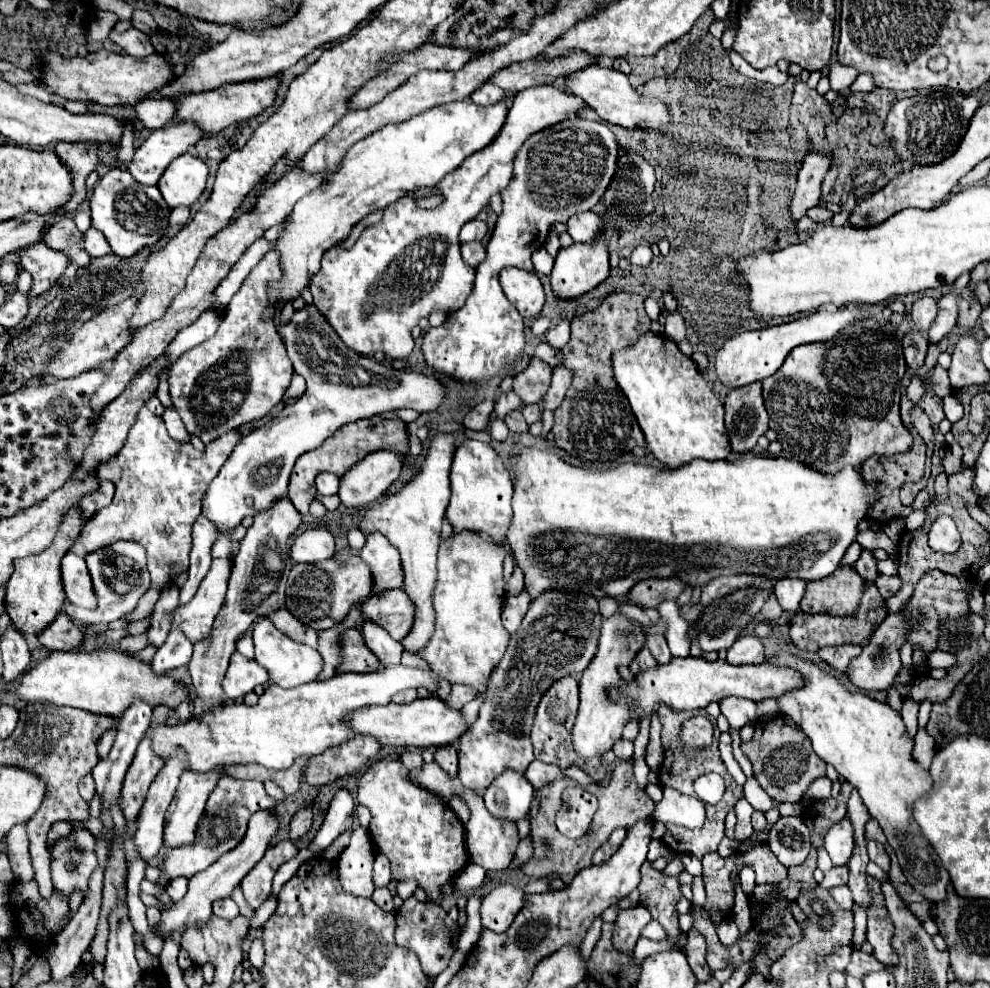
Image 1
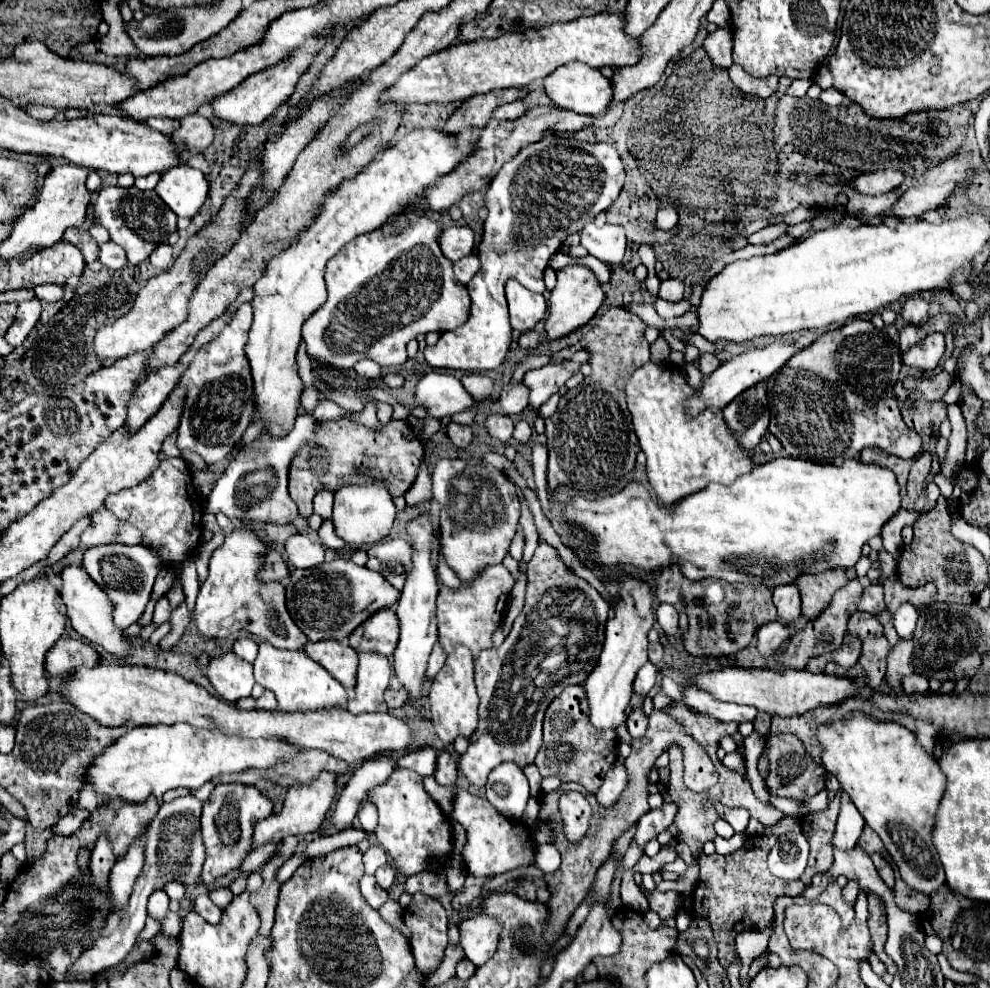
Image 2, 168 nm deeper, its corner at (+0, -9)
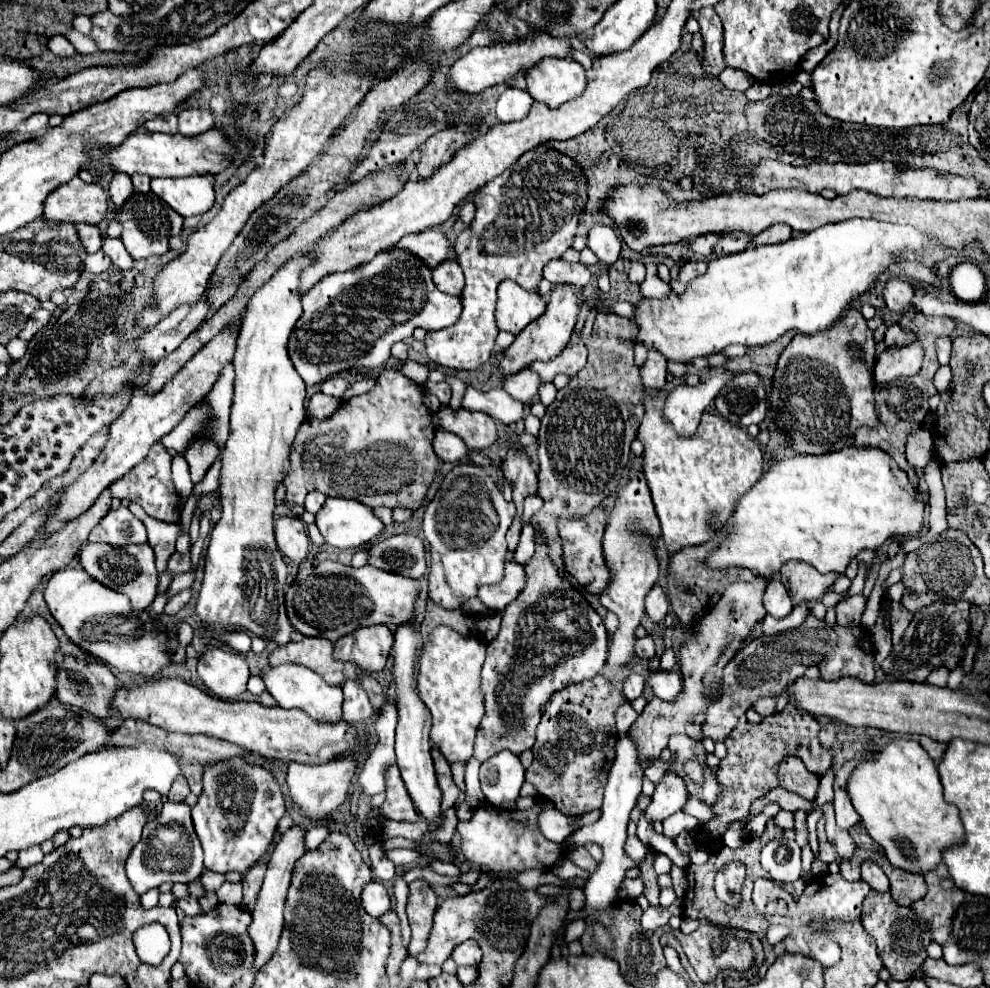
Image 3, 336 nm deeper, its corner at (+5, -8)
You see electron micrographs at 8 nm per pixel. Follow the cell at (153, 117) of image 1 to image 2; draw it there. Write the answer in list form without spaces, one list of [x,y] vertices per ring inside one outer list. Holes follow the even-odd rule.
[[[149,119],[147,125],[149,125],[151,129],[163,131],[165,135],[171,135],[175,129],[179,129],[179,121],[173,121],[173,119]]]

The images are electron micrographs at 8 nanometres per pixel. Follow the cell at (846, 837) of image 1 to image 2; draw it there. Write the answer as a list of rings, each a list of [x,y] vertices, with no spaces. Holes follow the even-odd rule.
[[[843,791],[841,793],[841,811],[839,811],[839,819],[837,819],[837,831],[835,831],[835,837],[833,837],[833,845],[843,849],[843,851],[853,849],[857,845],[857,839],[859,839],[863,827],[865,827],[865,819],[857,811],[857,807],[849,799],[849,795]]]

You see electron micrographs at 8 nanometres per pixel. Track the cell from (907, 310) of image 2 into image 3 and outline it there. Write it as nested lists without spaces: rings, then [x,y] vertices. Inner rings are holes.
[[[892,278],[886,282],[884,286],[884,300],[886,300],[886,306],[902,316],[906,314],[908,310],[914,308],[912,304],[912,296],[914,296],[914,288],[906,282],[906,280],[898,280],[898,278]]]

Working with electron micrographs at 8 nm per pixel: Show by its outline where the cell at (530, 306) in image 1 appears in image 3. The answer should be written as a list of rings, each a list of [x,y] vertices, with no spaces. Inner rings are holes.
[[[504,280],[498,286],[498,304],[496,304],[496,322],[500,330],[510,334],[520,334],[530,322],[542,316],[546,302],[536,292],[526,292],[512,280]]]

